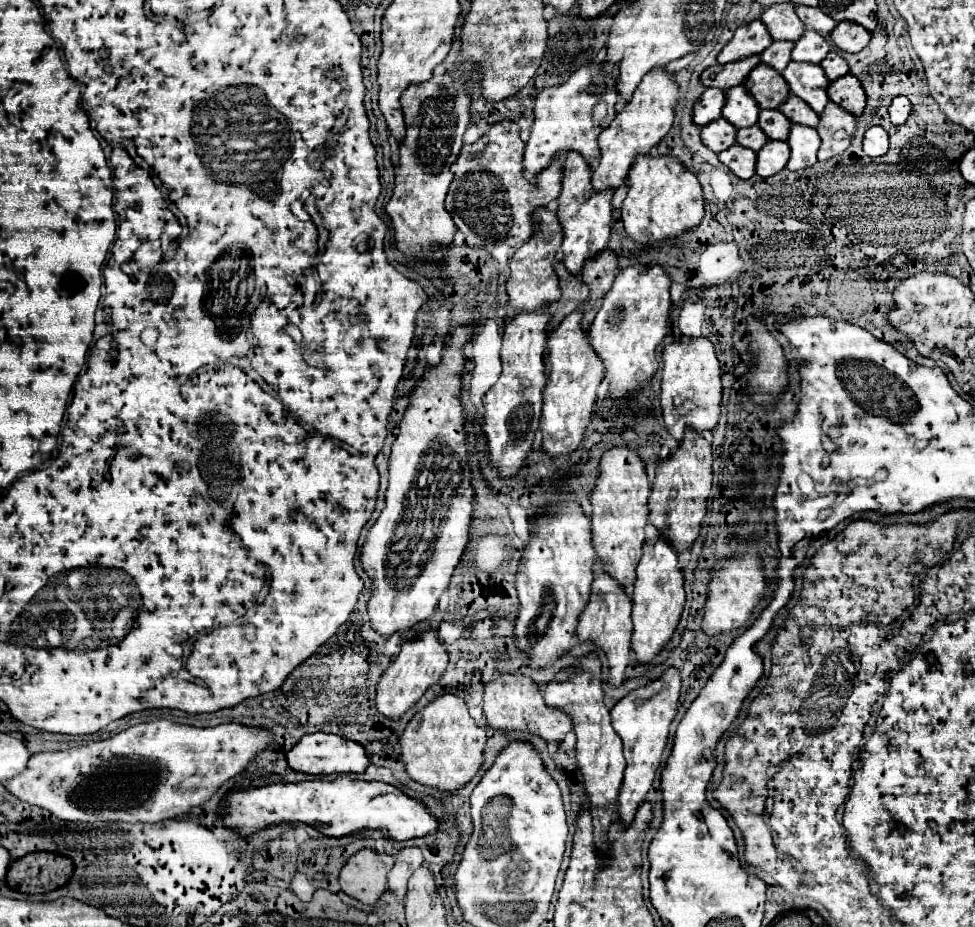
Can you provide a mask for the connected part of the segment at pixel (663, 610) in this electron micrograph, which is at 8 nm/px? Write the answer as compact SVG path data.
M654 537L644 543L644 553L636 569L638 579L634 581L634 593L632 593L632 621L634 621L634 633L632 633L632 649L636 651L636 659L640 663L650 663L652 657L668 643L672 637L680 613L686 601L684 595L684 579L682 571L678 567L678 553L666 545L664 537Z

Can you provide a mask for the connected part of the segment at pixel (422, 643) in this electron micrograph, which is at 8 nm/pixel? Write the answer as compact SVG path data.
M430 627L430 629L422 631L418 635L418 639L404 641L398 657L390 663L390 667L380 677L378 695L376 695L378 711L388 719L400 719L424 695L424 691L430 685L438 683L446 665L448 665L448 651L446 651L444 643L440 641L436 629Z

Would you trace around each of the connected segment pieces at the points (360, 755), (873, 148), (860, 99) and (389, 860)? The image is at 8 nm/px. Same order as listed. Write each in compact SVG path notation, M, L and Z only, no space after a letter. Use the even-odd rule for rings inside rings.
M310 733L304 735L288 753L286 753L288 765L294 771L310 773L310 775L330 775L330 773L364 773L370 765L370 757L366 755L364 747L356 741L344 739L334 733Z
M870 127L864 135L864 153L868 157L882 157L888 153L890 137L882 127Z
M850 73L828 85L828 97L830 101L842 105L842 109L854 113L856 117L862 115L862 109L866 107L866 93L860 81Z
M360 849L342 867L342 871L340 871L340 887L342 887L344 893L356 897L364 905L372 905L386 891L386 875L392 869L392 865L394 865L394 857L390 857L386 853L376 853L374 849Z

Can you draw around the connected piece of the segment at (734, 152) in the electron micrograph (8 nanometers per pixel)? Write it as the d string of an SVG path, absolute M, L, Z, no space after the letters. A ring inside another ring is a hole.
M732 145L718 153L718 159L740 179L750 179L756 173L756 153L742 145Z

